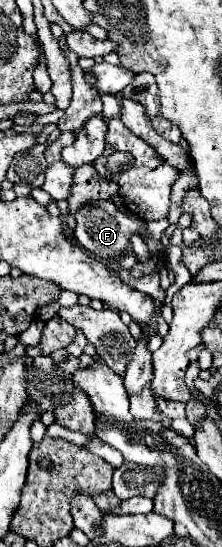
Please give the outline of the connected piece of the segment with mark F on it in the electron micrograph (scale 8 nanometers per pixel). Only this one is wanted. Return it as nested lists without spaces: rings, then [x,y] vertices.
[[[98,201],[98,203],[84,205],[78,211],[74,239],[86,253],[90,253],[98,259],[116,259],[122,253],[126,253],[126,249],[130,249],[130,237],[140,231],[144,231],[144,221],[140,217],[136,217],[134,213],[128,213],[128,211],[126,213],[116,211],[116,207],[110,201]]]

